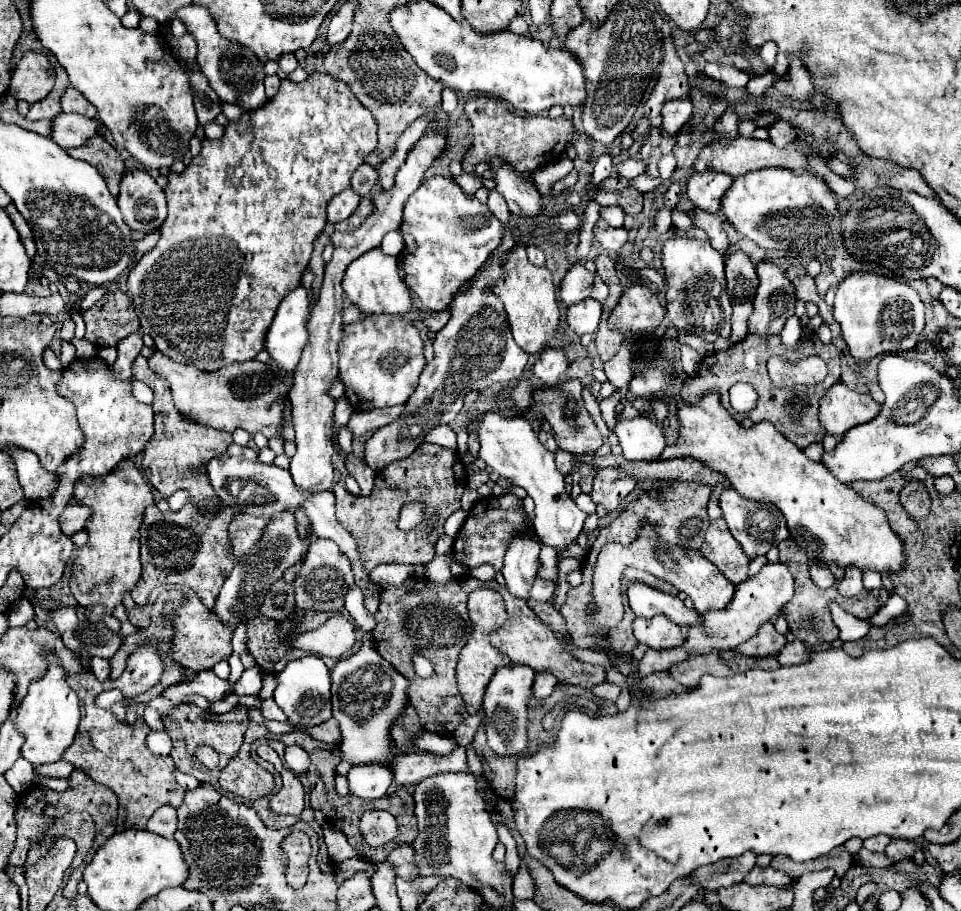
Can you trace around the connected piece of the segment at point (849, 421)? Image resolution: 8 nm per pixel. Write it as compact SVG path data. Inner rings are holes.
M836 382L826 390L820 398L820 422L828 434L840 438L846 430L870 422L880 412L880 404L876 404L868 394L854 392L842 382Z

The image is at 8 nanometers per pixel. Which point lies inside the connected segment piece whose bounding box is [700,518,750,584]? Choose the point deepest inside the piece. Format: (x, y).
(719, 547)

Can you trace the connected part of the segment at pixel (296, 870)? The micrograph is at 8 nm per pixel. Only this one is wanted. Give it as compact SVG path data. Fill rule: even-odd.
M292 832L282 840L282 850L288 860L287 883L294 889L302 888L308 877L310 840L304 832Z

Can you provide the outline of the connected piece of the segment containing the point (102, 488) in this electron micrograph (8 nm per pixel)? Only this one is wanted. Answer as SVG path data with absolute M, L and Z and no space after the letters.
M124 460L122 466L118 466L118 472L110 472L96 479L84 479L78 482L74 489L74 498L78 504L84 504L90 508L90 518L86 520L86 532L88 532L88 544L76 550L72 576L70 576L70 592L76 598L76 602L86 610L86 618L92 624L100 624L106 614L112 614L118 604L122 604L124 594L132 592L134 586L140 582L140 544L138 544L138 528L142 526L144 510L154 504L150 484L138 470L134 470L136 464L130 460Z

